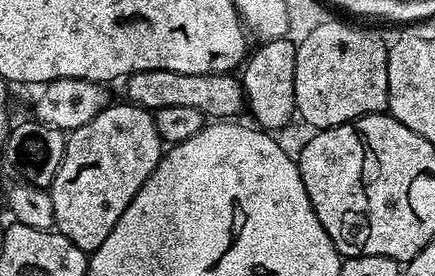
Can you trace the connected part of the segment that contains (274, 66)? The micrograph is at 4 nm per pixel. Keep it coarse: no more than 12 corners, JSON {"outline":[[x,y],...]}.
{"outline":[[263,41],[242,68],[261,129],[296,116],[296,44]]}

